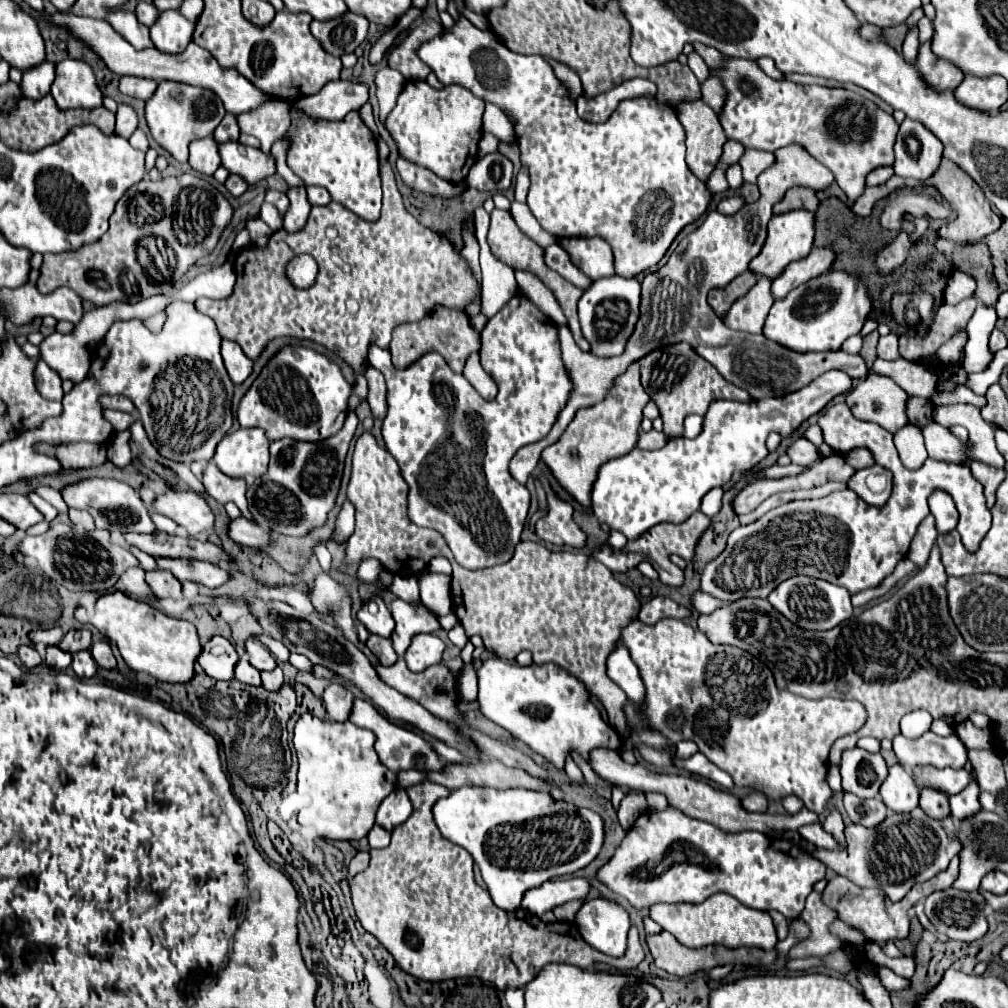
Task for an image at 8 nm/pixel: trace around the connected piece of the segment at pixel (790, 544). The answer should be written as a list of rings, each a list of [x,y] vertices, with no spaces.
[[[845,402],[827,408],[817,424],[823,432],[823,442],[835,454],[843,456],[855,448],[867,448],[875,464],[893,474],[893,492],[885,508],[879,514],[861,514],[861,506],[853,506],[853,498],[841,494],[841,490],[819,500],[797,500],[777,506],[757,522],[739,526],[729,534],[725,550],[701,574],[701,592],[725,602],[743,596],[767,598],[779,582],[797,574],[839,584],[851,594],[873,588],[905,558],[921,520],[929,516],[927,500],[935,490],[943,490],[953,498],[959,510],[956,530],[965,548],[971,552],[979,548],[991,524],[991,512],[985,506],[983,486],[973,478],[969,466],[929,460],[925,468],[909,472],[899,462],[893,436],[879,424],[857,420]]]

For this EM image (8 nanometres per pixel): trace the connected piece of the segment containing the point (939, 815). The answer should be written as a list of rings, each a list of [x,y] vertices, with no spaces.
[[[923,788],[919,796],[919,806],[929,814],[929,818],[943,820],[949,816],[949,798],[941,792],[931,792],[929,788]]]

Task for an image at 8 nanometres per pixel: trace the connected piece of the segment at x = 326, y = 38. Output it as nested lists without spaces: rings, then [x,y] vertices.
[[[351,12],[335,20],[311,22],[311,34],[331,56],[343,56],[345,52],[353,52],[353,48],[367,38],[367,30],[369,22],[365,20],[365,16],[357,16]]]

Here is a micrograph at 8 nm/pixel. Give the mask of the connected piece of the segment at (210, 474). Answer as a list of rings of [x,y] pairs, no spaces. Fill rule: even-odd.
[[[209,462],[203,472],[203,486],[213,500],[217,500],[219,504],[235,502],[241,514],[247,520],[253,520],[247,508],[247,500],[245,500],[245,480],[243,478],[229,478],[213,462]]]

